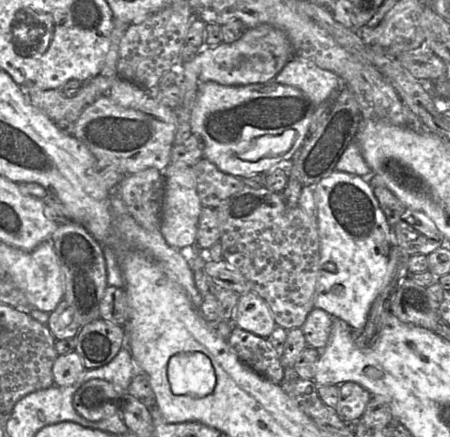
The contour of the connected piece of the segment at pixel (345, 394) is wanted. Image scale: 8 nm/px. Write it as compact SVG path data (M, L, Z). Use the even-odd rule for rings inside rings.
M355 382L339 385L339 401L336 413L342 420L359 421L372 394Z

